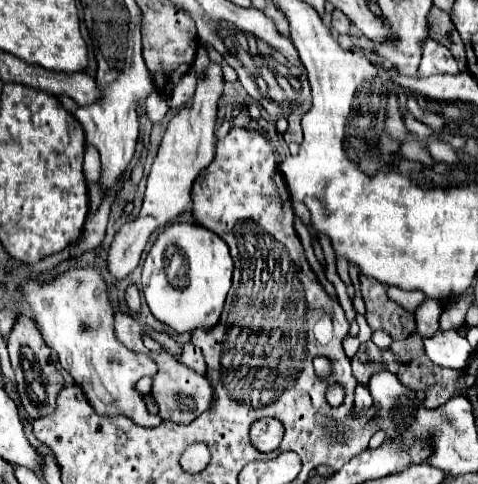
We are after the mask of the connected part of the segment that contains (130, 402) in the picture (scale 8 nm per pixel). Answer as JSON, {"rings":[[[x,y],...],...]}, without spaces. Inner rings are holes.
{"rings":[[[71,269],[47,283],[27,279],[23,281],[21,293],[23,301],[27,301],[35,313],[45,343],[57,353],[61,367],[83,387],[89,403],[99,415],[127,415],[141,427],[157,427],[161,423],[159,415],[149,415],[143,395],[135,391],[135,383],[141,377],[153,377],[157,365],[149,355],[137,355],[117,341],[107,285],[99,269]]]}

